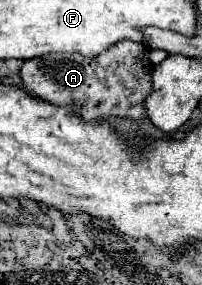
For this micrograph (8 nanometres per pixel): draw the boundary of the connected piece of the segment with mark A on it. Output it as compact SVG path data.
M120 40L106 48L98 56L82 56L82 54L46 54L40 58L30 58L20 68L22 88L54 106L72 106L86 122L90 120L106 120L106 118L130 118L130 120L142 120L146 116L144 110L144 98L150 92L150 72L152 62L148 58L150 50L144 44L132 42L132 40Z

